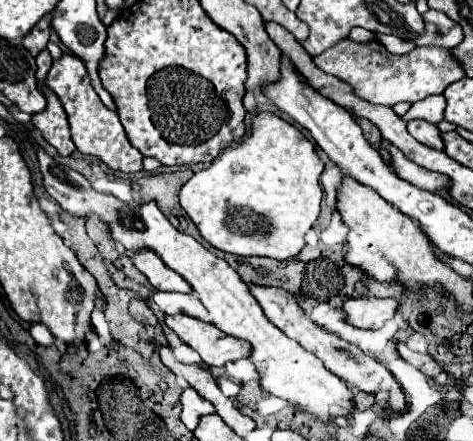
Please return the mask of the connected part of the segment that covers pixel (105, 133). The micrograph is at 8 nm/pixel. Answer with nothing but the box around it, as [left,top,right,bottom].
[44,54,142,174]

